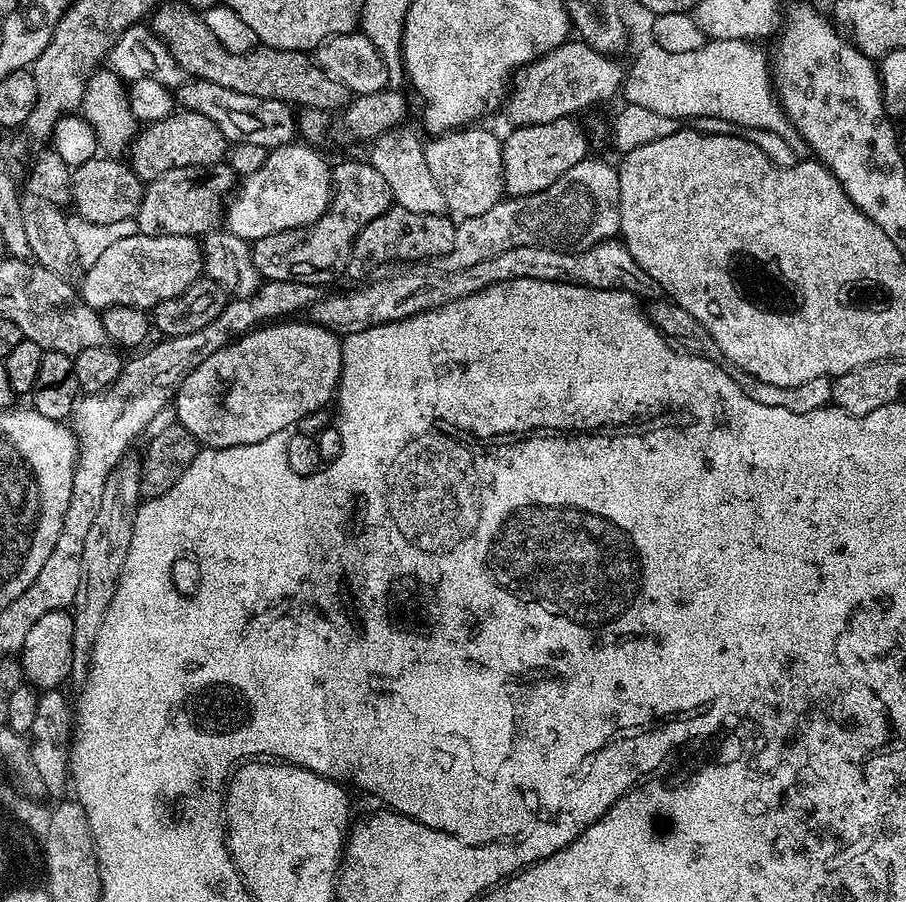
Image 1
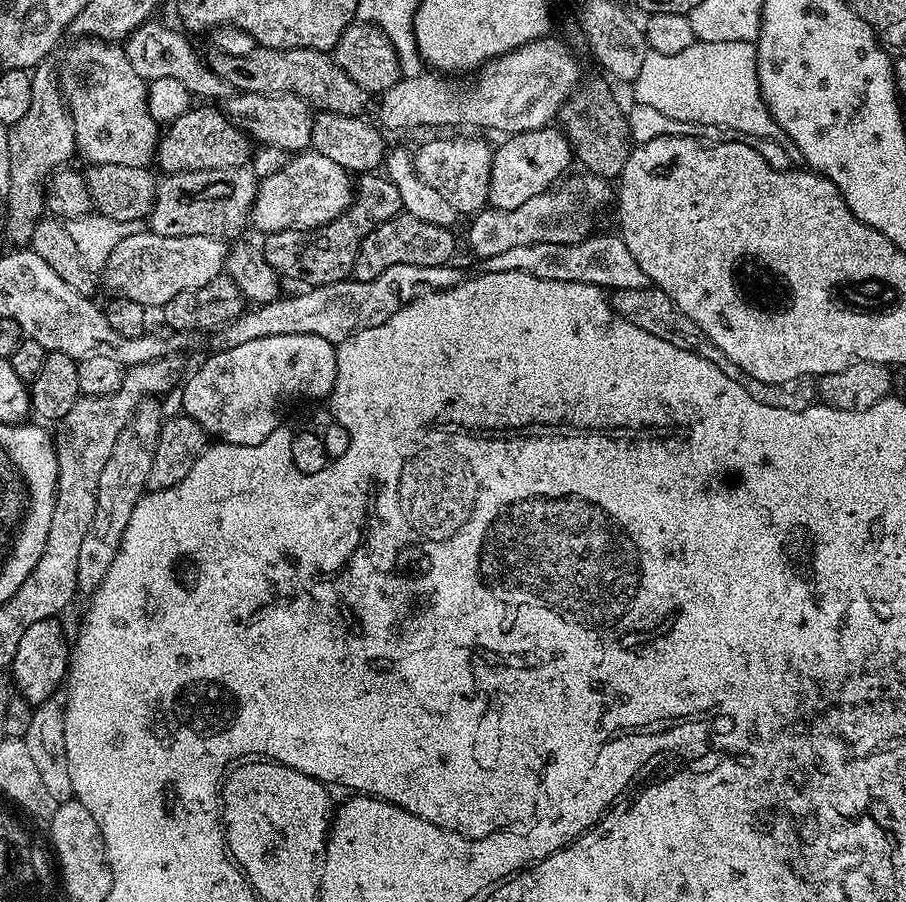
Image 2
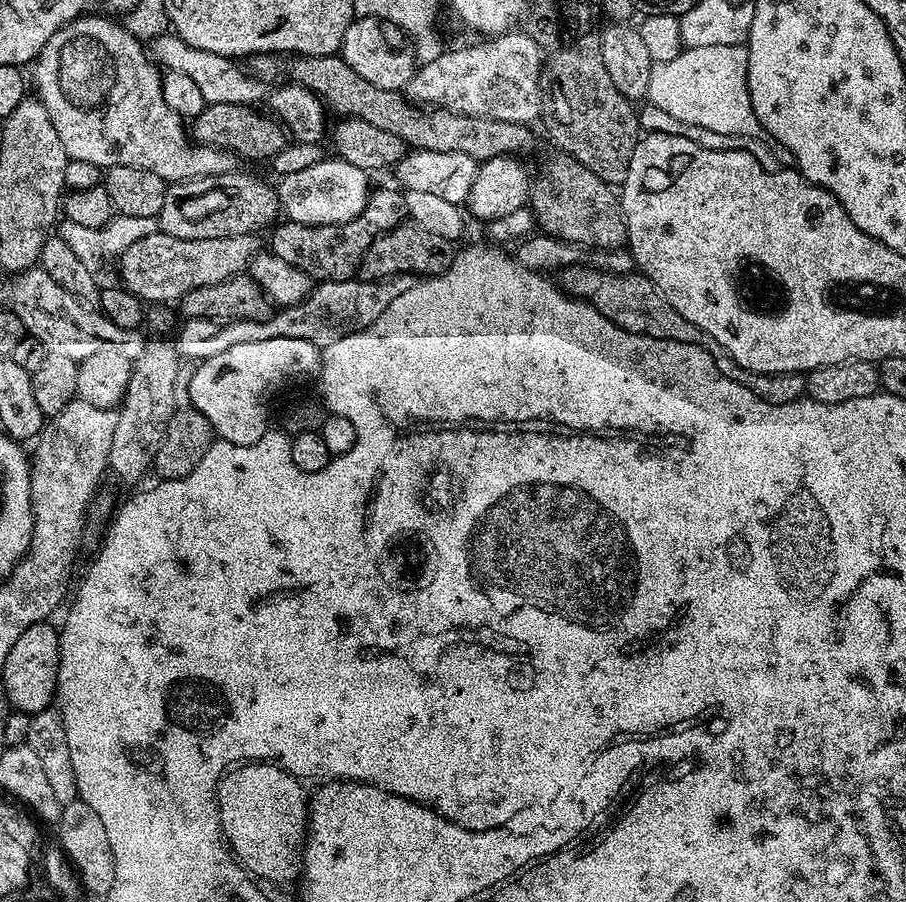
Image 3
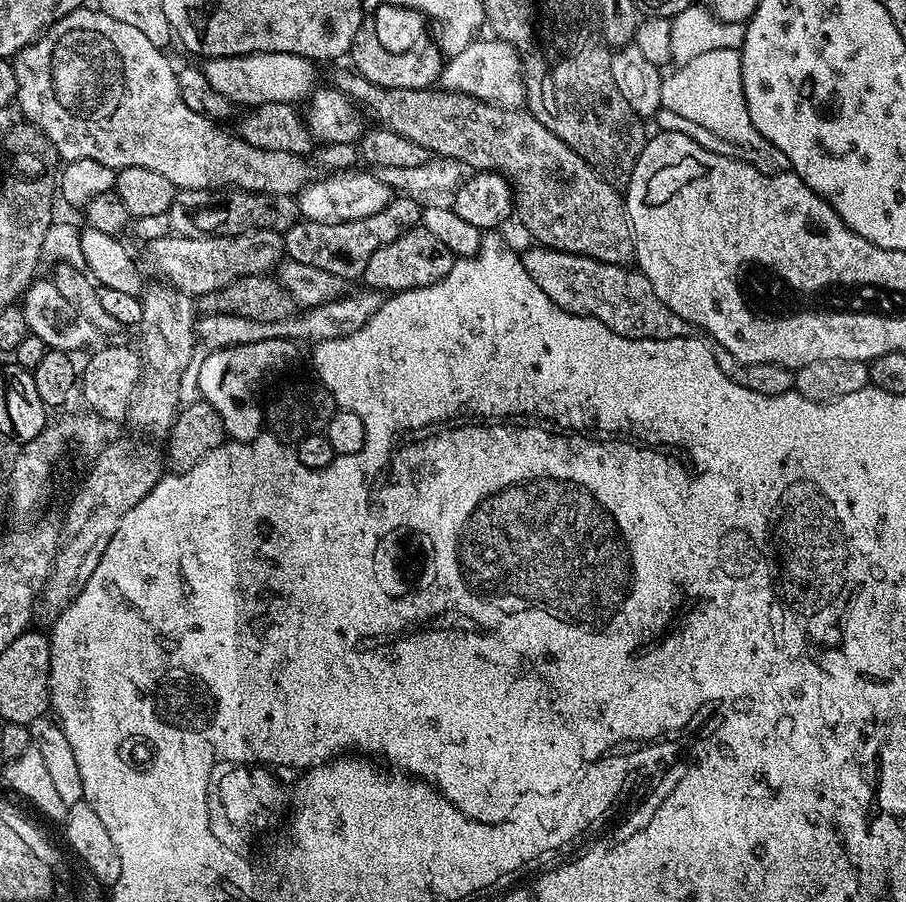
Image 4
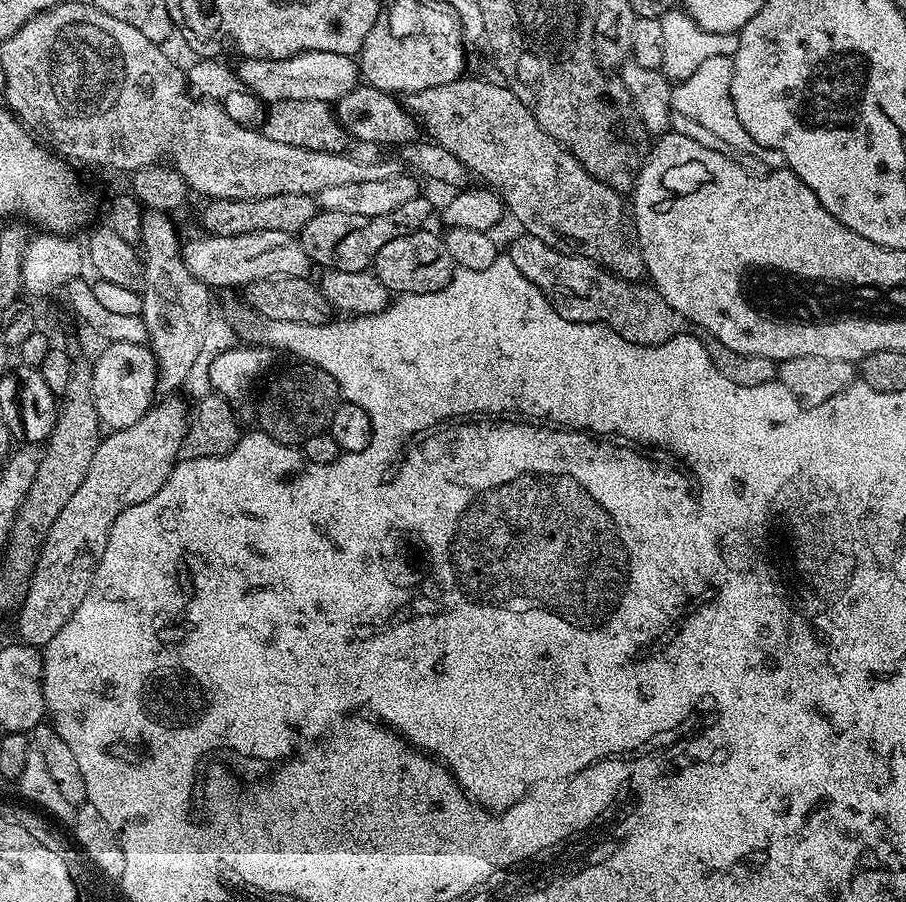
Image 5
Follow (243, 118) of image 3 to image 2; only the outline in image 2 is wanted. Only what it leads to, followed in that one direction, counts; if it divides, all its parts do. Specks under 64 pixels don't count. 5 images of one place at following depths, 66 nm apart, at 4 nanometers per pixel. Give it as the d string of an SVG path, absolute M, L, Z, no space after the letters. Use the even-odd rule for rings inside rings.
M193 106L163 129L156 146L154 164L156 168L160 167L164 174L215 168L243 168L251 161L253 151L253 141L241 128L233 126L219 107Z

